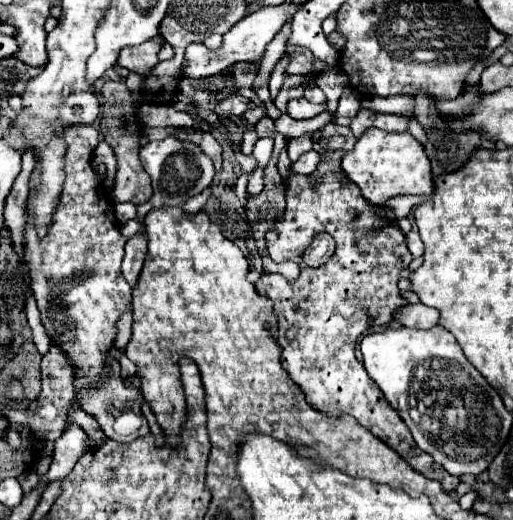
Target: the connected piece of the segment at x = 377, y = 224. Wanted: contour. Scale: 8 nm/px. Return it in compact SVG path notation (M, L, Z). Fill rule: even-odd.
M328 123L320 129L320 133L322 143L324 137L334 133L344 135L346 147L336 153L324 151L318 169L310 175L288 175L284 181L288 201L286 211L274 229L266 233L268 255L272 261L296 261L302 267L302 273L294 283L288 283L280 273L264 273L256 283L258 293L272 301L274 315L278 319L276 341L282 345L282 363L286 361L290 379L300 385L314 409L326 415L348 413L356 417L362 427L398 451L410 467L430 479L438 479L444 491L452 491L458 487L460 479L446 473L428 453L418 451L406 423L386 403L374 381L368 377L364 365L354 357L358 335L374 323L390 323L394 319L394 311L408 305L408 301L400 295L398 281L400 273L412 261L412 255L400 227L396 227L386 213L382 217L376 207L362 199L358 187L350 183L340 167L342 155L356 143L350 127ZM322 231L336 239L336 251L328 263L320 267L306 267L300 255L312 237Z

